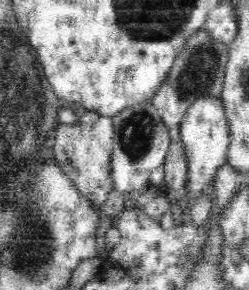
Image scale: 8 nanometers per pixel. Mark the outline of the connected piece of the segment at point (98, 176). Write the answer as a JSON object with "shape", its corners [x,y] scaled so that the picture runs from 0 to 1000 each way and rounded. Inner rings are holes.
{"shape":[[[349,376],[313,428],[253,428],[213,445],[213,521],[237,569],[309,638],[309,652],[357,690],[422,700],[430,672],[454,655],[438,614],[438,555],[454,507],[458,424],[450,400],[410,397]]]}

